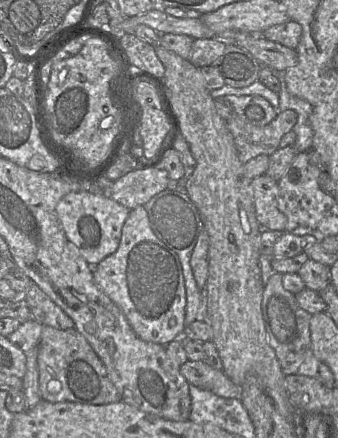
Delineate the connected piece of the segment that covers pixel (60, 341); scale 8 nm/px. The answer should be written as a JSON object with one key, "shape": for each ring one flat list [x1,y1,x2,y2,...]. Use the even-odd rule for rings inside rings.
{"shape":[[43,326,40,342,38,344,37,365,39,371,39,390,43,400,56,402,77,402,91,405,104,405,121,401,121,396,109,379,107,370,93,350,86,338,75,328,62,330,51,326],[55,379,61,384,58,393,48,389,50,380]]}

